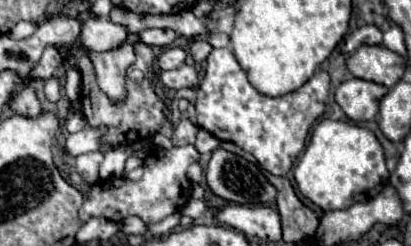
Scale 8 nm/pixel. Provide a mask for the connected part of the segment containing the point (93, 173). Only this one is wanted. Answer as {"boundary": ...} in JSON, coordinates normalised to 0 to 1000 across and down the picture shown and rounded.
{"boundary":[[[207,622],[207,630],[192,630],[192,638],[187,638],[187,663],[182,663],[187,703],[192,703],[207,736],[231,744],[231,736],[241,728],[236,687],[241,687],[246,654],[251,654],[251,622]]]}

